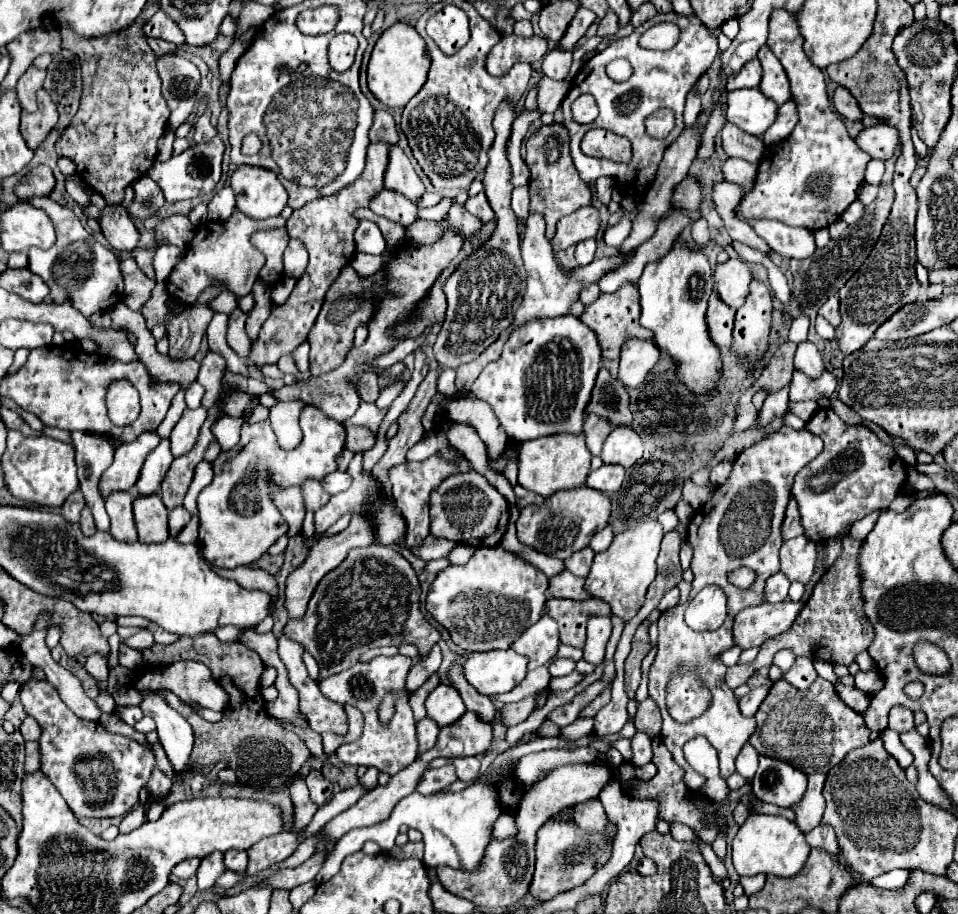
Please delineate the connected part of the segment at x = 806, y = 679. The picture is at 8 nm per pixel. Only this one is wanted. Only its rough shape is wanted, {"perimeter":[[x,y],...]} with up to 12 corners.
{"perimeter":[[796,658],[790,670],[782,672],[773,664],[773,681],[786,680],[800,690],[818,678],[812,660]]}

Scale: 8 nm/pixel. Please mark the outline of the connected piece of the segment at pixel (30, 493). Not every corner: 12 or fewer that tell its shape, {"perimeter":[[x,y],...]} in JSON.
{"perimeter":[[10,430],[2,468],[26,502],[78,490],[72,444]]}

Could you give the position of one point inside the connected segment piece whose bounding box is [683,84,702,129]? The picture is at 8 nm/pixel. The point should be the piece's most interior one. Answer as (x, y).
(693, 100)

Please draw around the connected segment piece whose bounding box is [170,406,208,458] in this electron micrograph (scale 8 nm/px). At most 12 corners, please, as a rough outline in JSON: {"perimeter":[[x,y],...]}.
{"perimeter":[[206,408],[184,410],[170,434],[174,458],[196,446]]}

